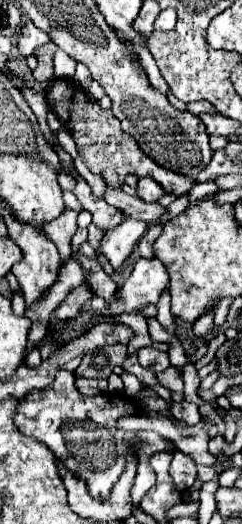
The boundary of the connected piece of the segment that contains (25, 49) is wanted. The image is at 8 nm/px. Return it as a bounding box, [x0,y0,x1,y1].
[18,21,50,57]

